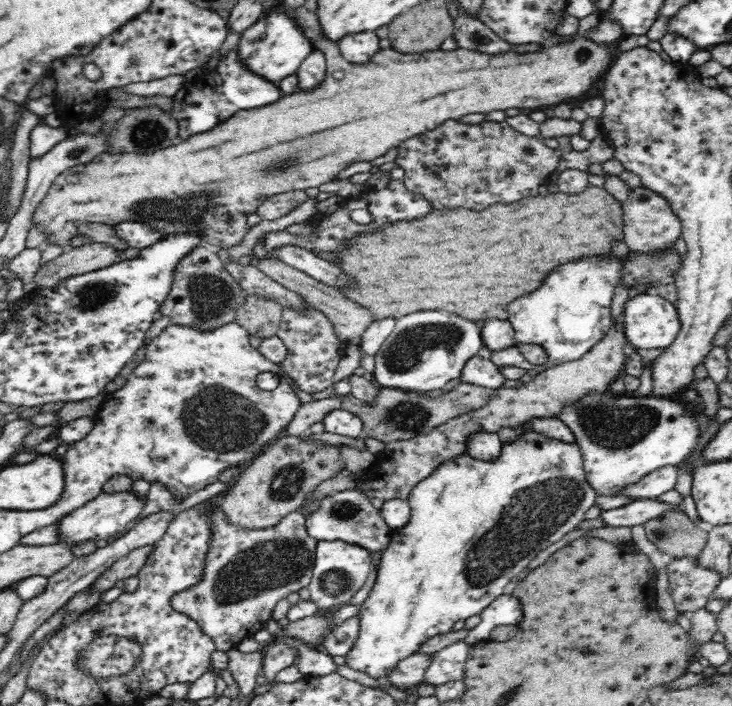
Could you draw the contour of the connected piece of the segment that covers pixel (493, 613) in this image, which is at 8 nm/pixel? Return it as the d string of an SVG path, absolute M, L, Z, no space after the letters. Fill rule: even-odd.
M512 594L499 596L481 613L481 622L467 632L464 640L468 644L489 640L490 632L499 624L517 625L523 618L520 601Z

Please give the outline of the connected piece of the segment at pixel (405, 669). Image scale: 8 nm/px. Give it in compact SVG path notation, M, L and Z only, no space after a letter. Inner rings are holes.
M416 653L407 656L405 659L398 661L395 667L388 670L380 679L382 679L386 685L401 689L414 686L414 684L421 684L423 682L424 670L426 670L431 656L432 654Z

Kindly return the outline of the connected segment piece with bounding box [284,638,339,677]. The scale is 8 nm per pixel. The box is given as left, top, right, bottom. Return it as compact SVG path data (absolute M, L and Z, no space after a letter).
M286 638L284 642L298 651L298 668L305 677L322 677L338 672L339 665L322 648L314 651L293 638Z

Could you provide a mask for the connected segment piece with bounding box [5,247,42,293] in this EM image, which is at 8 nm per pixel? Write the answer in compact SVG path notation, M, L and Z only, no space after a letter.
M26 247L20 254L17 254L5 264L6 270L20 280L22 293L29 293L38 288L34 282L34 276L41 267L41 253L40 248Z

